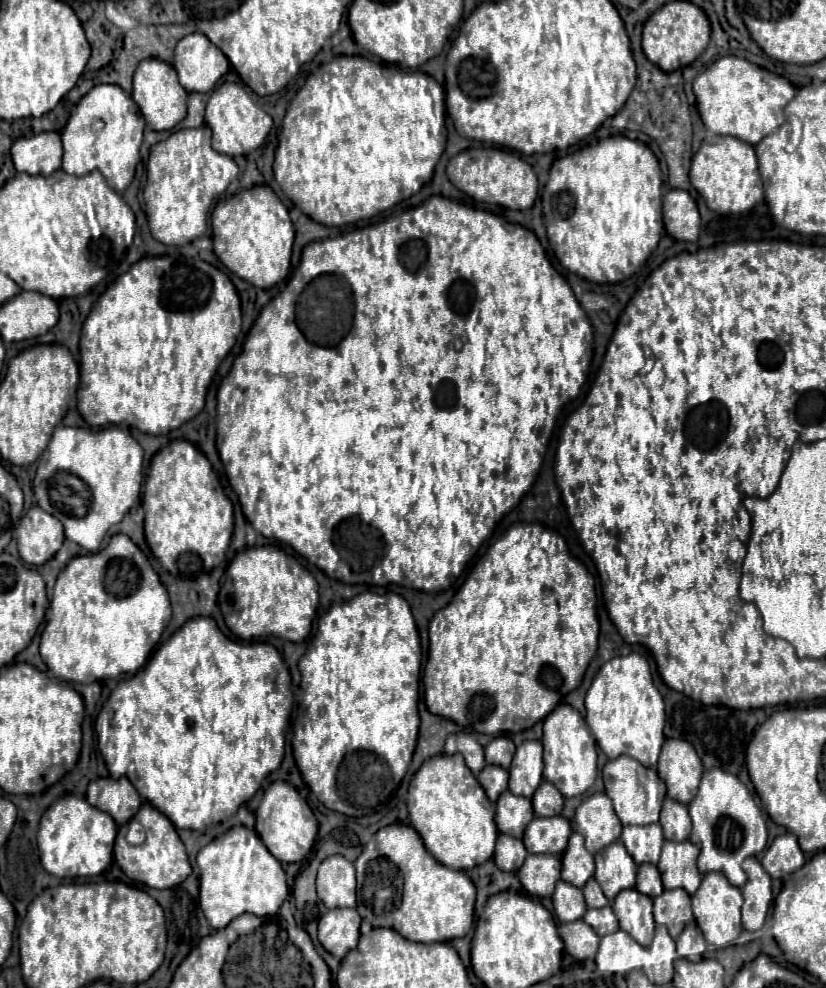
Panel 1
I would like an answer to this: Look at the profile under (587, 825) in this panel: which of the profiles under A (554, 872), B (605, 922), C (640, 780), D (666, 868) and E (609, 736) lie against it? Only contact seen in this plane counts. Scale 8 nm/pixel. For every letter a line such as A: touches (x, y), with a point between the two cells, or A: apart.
A: apart
B: apart
C: touches (612, 806)
D: apart
E: apart

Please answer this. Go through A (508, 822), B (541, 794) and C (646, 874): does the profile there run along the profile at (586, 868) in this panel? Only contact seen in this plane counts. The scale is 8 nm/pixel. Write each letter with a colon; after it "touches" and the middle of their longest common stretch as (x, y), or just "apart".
A: apart
B: apart
C: apart

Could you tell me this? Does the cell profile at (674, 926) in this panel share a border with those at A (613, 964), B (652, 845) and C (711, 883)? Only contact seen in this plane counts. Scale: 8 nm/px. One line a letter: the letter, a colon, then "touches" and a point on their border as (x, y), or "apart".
A: apart
B: apart
C: touches (691, 908)

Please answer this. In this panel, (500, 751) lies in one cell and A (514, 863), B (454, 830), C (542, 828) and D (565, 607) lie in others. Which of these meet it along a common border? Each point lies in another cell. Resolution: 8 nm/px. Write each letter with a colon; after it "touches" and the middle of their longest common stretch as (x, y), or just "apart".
A: apart
B: apart
C: apart
D: touches (500, 734)

